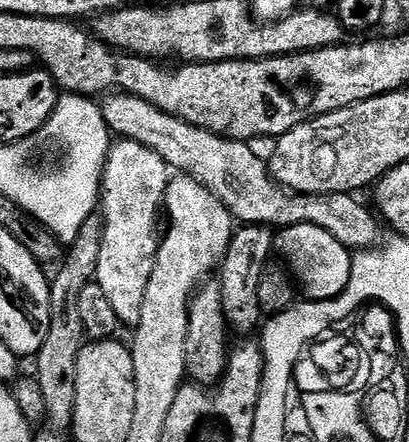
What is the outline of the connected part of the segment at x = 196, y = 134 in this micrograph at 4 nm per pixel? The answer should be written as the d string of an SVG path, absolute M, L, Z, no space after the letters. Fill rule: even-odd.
M112 92L102 99L101 109L105 124L116 139L145 144L145 148L157 152L172 171L197 180L197 184L213 192L232 219L240 223L272 228L313 224L325 228L333 240L352 252L372 249L380 241L378 217L370 207L363 207L354 193L297 194L286 190L272 178L268 163L264 159L262 162L246 141L191 126L132 94Z

